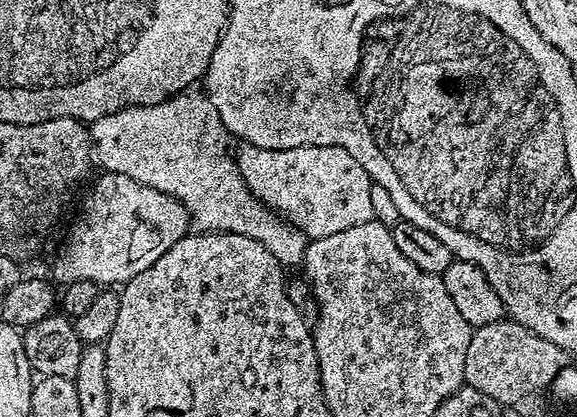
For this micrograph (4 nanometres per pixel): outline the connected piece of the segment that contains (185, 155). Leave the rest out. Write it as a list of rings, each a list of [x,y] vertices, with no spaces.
[[[185,91],[182,93],[177,93],[174,97],[167,97],[164,101],[159,101],[157,105],[130,105],[127,109],[118,109],[114,113],[108,113],[105,117],[99,117],[97,121],[91,122],[90,125],[90,136],[92,139],[92,144],[94,146],[95,152],[97,154],[104,153],[104,157],[106,160],[108,160],[108,165],[106,165],[107,172],[109,173],[121,173],[122,175],[130,175],[130,179],[134,179],[138,183],[142,183],[146,187],[154,187],[158,191],[162,191],[166,195],[170,195],[174,198],[174,200],[179,203],[179,205],[184,208],[185,212],[187,213],[187,219],[190,222],[191,228],[195,230],[195,232],[198,233],[233,233],[234,235],[246,235],[246,239],[254,239],[258,243],[262,243],[262,247],[266,247],[266,251],[270,251],[270,255],[274,255],[274,259],[278,259],[278,263],[282,267],[289,267],[288,265],[296,265],[299,266],[301,262],[303,262],[304,255],[306,251],[308,250],[308,242],[309,238],[306,236],[306,234],[300,230],[298,227],[294,227],[289,223],[289,221],[284,220],[283,217],[280,216],[280,214],[275,213],[273,209],[268,208],[268,206],[262,204],[262,202],[259,201],[258,198],[256,198],[253,193],[250,191],[250,187],[246,187],[246,183],[242,179],[242,175],[238,171],[238,167],[236,166],[236,158],[233,156],[233,154],[230,152],[230,145],[228,149],[228,141],[230,142],[230,134],[228,132],[228,129],[224,124],[222,123],[222,119],[218,115],[218,111],[214,107],[214,103],[210,103],[210,99],[207,95],[205,95],[203,92],[197,91],[197,93],[192,93],[196,91]]]

